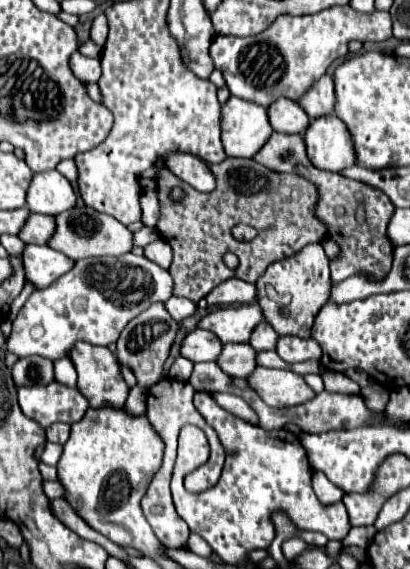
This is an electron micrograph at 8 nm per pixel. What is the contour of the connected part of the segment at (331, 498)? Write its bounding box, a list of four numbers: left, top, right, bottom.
[312,471,343,504]

